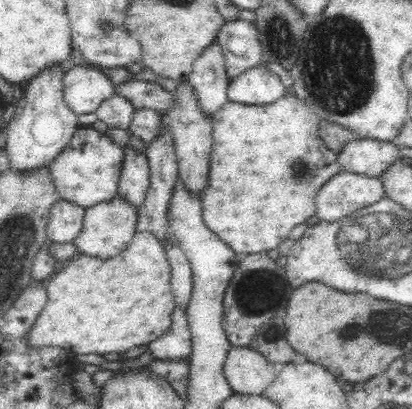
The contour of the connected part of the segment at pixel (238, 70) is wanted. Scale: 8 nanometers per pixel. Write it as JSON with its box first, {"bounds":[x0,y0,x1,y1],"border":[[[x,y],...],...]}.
{"bounds":[216,19,264,80],"border":[[[240,19],[224,22],[216,38],[222,46],[229,80],[264,62],[258,30],[252,22]]]}

